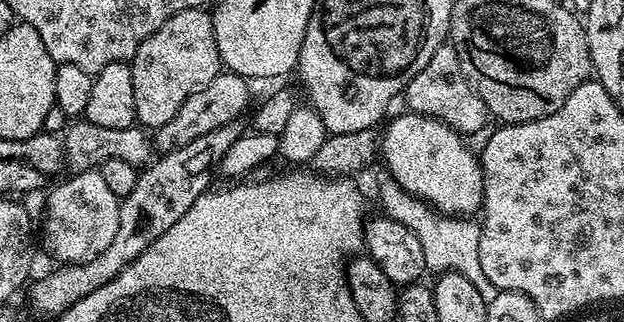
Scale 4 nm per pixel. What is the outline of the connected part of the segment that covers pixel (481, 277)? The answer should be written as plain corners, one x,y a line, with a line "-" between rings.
385,167
378,168
373,170
375,171
374,187
382,207
381,212
394,221
407,225
408,229
419,238
420,245
423,246
427,270
436,271
435,273
458,273
466,277
470,283
474,284
482,300
487,304
490,303
496,297
498,290
488,281
484,269
481,268
480,225
468,217
447,216
437,212
430,204
408,193

